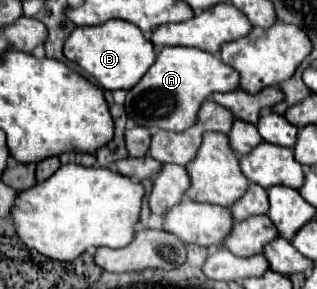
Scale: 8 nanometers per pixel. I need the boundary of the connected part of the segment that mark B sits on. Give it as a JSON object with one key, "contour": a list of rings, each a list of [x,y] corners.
{"contour":[[[116,19],[96,27],[76,27],[66,39],[64,55],[68,61],[80,65],[86,73],[90,73],[102,85],[102,89],[108,91],[132,89],[156,59],[152,41],[146,39],[136,25]]]}

